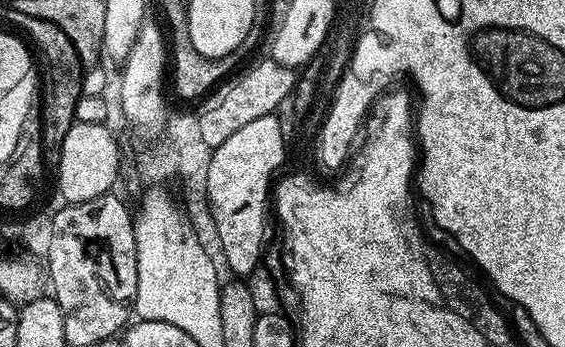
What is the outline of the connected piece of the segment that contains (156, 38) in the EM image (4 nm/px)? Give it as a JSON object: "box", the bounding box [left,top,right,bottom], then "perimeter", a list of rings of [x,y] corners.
{"box":[119,23,169,135],"perimeter":[[[151,23],[140,27],[140,33],[133,43],[128,57],[121,64],[123,74],[119,77],[119,105],[127,116],[127,121],[143,133],[159,135],[169,118],[167,105],[163,102],[163,72],[169,69],[169,45],[162,28]]]}

